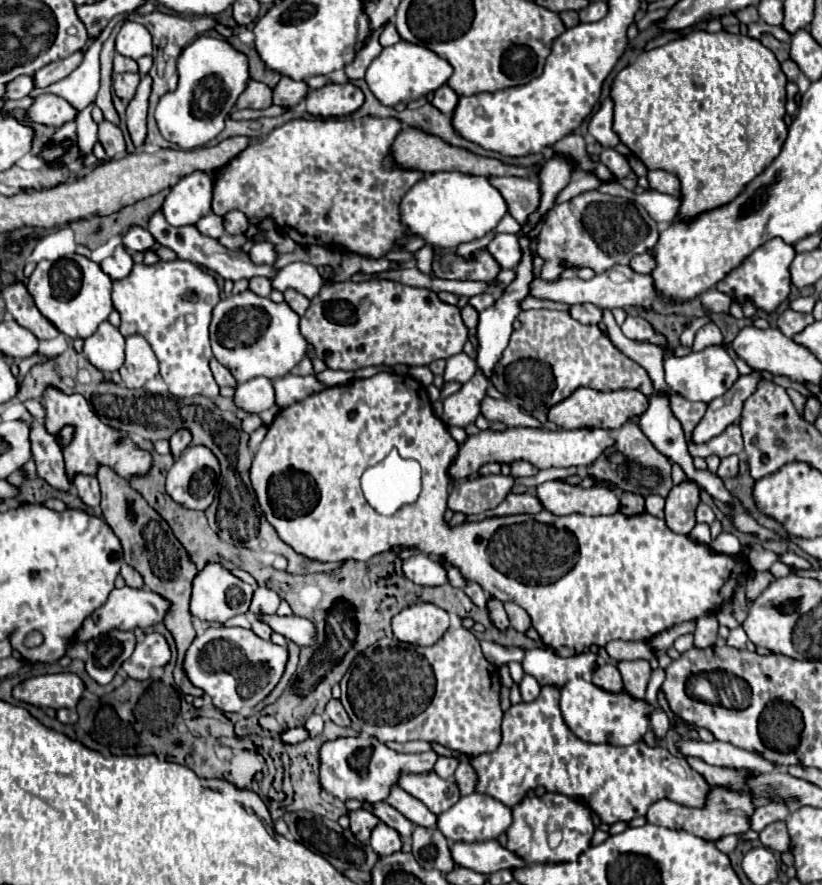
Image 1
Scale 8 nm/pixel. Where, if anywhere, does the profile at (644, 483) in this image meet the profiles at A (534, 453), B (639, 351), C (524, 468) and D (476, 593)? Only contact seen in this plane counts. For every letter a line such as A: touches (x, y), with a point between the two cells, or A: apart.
A: touches (599, 455)
B: apart
C: apart
D: apart

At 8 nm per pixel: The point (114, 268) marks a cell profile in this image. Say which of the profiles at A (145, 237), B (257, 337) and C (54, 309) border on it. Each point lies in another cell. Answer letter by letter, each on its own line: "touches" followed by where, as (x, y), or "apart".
A: touches (126, 249)
B: apart
C: touches (104, 272)

